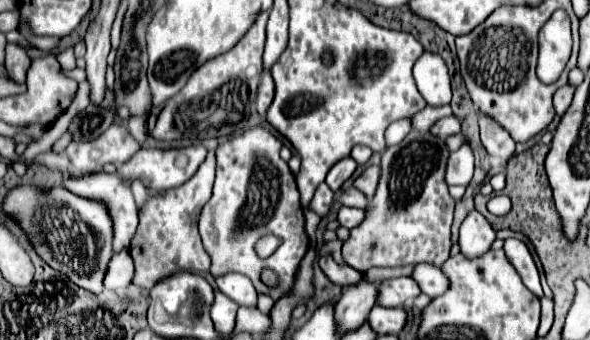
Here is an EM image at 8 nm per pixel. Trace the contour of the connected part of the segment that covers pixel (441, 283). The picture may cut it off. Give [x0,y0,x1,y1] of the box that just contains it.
[411,265,449,297]

